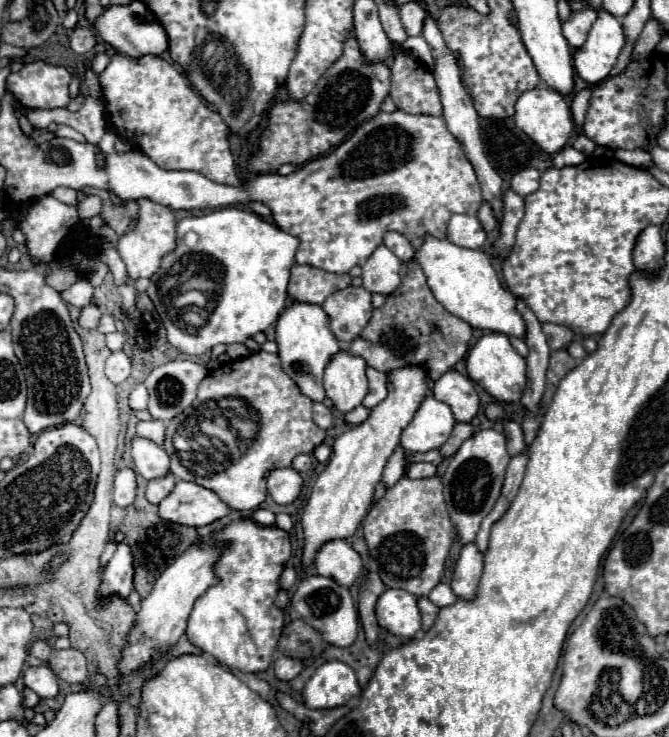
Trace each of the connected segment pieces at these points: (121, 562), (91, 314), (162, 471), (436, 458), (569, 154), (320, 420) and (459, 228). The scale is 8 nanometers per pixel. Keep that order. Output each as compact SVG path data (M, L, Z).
M118 544L112 560L106 564L102 572L102 584L98 586L98 598L128 598L132 592L132 578L134 578L134 568L132 568L132 556L130 548L126 544Z
M88 304L86 308L82 308L82 314L80 314L80 324L82 328L96 328L98 326L98 320L100 320L102 312L96 304Z
M140 436L132 438L132 458L136 472L146 480L170 474L170 458L166 456L166 450L150 444L150 440L142 440Z
M430 450L430 452L422 452L422 454L410 454L408 460L422 460L422 462L430 462L430 464L438 466L444 458L442 458L440 450Z
M564 148L564 150L560 150L558 154L554 154L552 162L554 162L554 164L574 166L574 164L580 164L584 158L586 158L586 156L584 156L584 154L580 154L578 150L574 150L574 148Z
M322 402L314 404L314 422L316 422L322 430L328 430L328 428L332 426L332 410L330 410L326 404L322 404Z
M454 214L446 228L446 240L460 248L478 250L486 242L486 232L482 230L482 224L476 216Z

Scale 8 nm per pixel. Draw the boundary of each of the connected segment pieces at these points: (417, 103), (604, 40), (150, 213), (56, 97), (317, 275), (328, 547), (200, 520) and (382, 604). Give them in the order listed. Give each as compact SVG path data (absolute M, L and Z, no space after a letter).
M396 56L390 62L392 70L392 88L390 98L394 100L396 108L410 112L410 114L432 114L442 116L442 104L438 100L438 86L434 84L434 76L416 60L410 60L408 56Z
M596 8L596 12L598 18L588 32L586 44L574 52L574 68L588 84L596 84L608 76L626 44L620 20L604 8Z
M138 200L138 206L140 206L140 214L136 226L124 232L116 246L126 264L126 272L132 280L150 278L160 268L162 256L166 256L166 252L172 252L176 244L176 216L172 214L172 210L154 204L152 200Z
M38 60L12 72L6 88L24 108L64 108L72 100L68 94L70 80L72 76L64 66Z
M296 264L290 272L288 294L292 300L306 300L310 304L322 304L332 292L350 286L350 274L332 274L314 266Z
M344 540L326 542L316 556L316 572L350 588L362 574L362 556Z
M176 482L174 492L158 504L158 512L164 520L174 520L186 526L206 526L224 518L230 508L220 496L194 482Z
M388 588L378 598L376 616L382 628L402 638L414 638L422 624L418 598L400 588Z

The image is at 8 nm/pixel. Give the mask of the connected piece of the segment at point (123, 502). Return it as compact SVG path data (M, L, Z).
M130 468L116 472L114 480L114 504L118 508L128 508L136 496L136 474Z

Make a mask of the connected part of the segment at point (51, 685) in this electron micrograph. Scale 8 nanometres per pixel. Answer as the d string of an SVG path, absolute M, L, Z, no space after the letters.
M30 666L24 676L24 686L34 690L42 700L44 698L54 698L58 694L58 682L56 674L48 666Z

